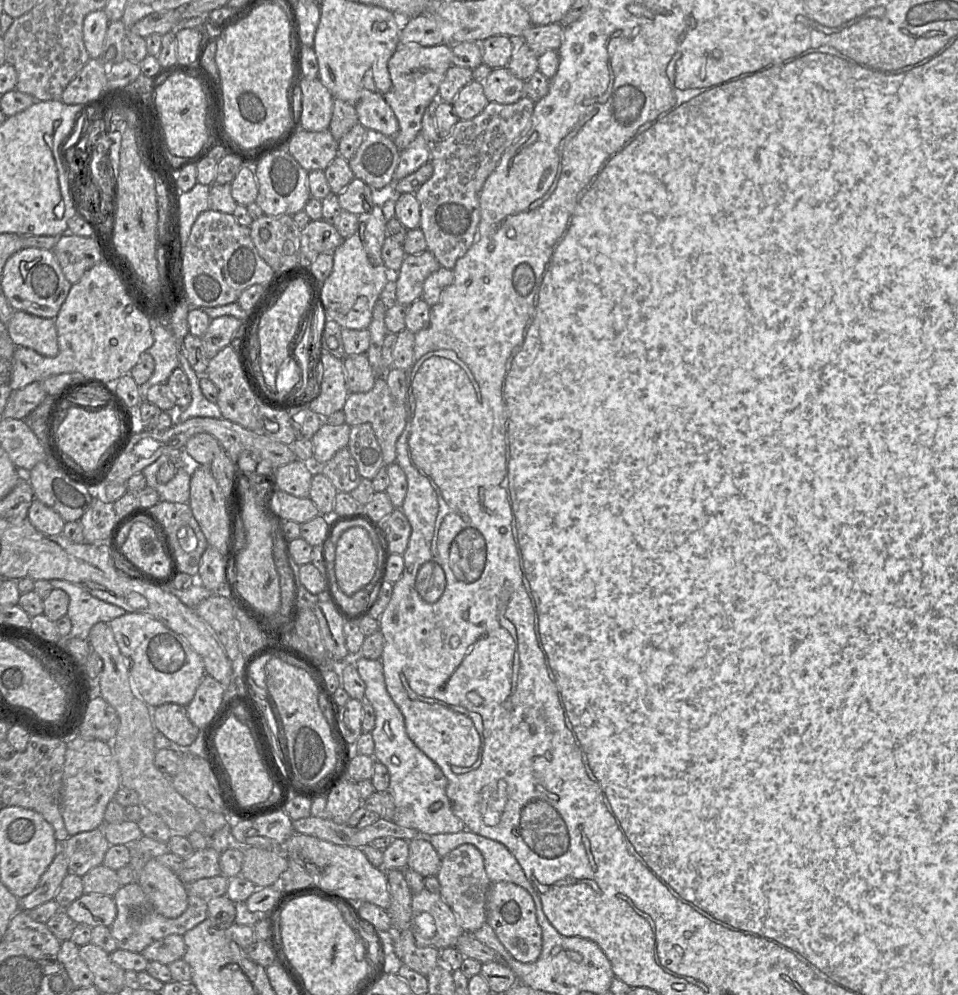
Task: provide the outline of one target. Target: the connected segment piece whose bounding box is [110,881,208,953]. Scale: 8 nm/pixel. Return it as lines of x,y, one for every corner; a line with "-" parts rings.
137,881
122,885
113,895
117,916
111,925
111,934
120,949
141,953
147,946
168,935
184,935
208,918
208,900
188,893
188,905
182,915
167,918
159,914

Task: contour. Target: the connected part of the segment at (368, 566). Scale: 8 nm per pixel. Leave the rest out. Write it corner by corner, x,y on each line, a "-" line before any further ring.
351,527
337,543
335,575
340,594
349,599
363,589
377,574
375,545
362,527

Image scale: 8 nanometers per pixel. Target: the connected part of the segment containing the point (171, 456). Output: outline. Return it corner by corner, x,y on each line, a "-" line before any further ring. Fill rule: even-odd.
184,449
181,451
164,451
153,463
142,470
147,486
153,488
159,495
160,501
187,503
190,498
190,479
194,470
200,466
190,458
-
166,461
179,464
175,476
167,483
157,480
160,466

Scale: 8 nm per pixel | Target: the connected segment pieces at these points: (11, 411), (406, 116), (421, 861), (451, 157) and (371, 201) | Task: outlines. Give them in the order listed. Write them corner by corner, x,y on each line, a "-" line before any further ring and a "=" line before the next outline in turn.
40,382
12,390
2,413
3,418
25,419
47,396
=
417,43
400,45
388,61
388,71
392,81
390,91
383,95
393,110
399,130
391,137
402,151
420,133
422,117
433,100
439,98
438,91
447,70
452,66
452,49
450,45
421,46
=
417,837
409,841
407,868
414,870
421,876
436,876
441,866
441,859
426,838
=
523,97
515,103
500,104
489,102
484,110
469,120
460,119
450,135
435,144
430,144
430,162
433,174
415,193
420,204
422,230
427,249
435,256
440,266
453,269
456,261
462,257
477,239
480,221
479,194
489,175
498,165
504,151
518,139
530,126
535,102
=
354,178
348,186
338,194
341,208
356,215
370,212
374,205
379,204
379,196
369,185

